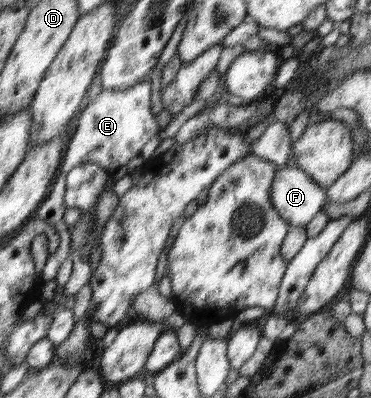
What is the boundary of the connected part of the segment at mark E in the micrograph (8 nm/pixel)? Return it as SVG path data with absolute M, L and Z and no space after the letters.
M147 75L143 81L139 81L130 88L103 89L95 99L87 102L76 119L75 138L71 139L71 145L68 146L67 154L64 155L60 174L56 178L55 185L52 186L51 193L48 194L47 201L36 210L38 219L52 224L60 236L59 249L49 254L42 269L44 281L55 279L61 263L70 256L72 228L66 225L63 220L66 208L64 199L66 197L68 173L76 166L86 162L97 163L102 169L111 173L114 169L126 165L132 157L136 157L140 153L144 143L148 143L154 137L154 133L152 133L154 129L150 125L150 121L152 121L152 115L150 115L150 82L150 76Z

